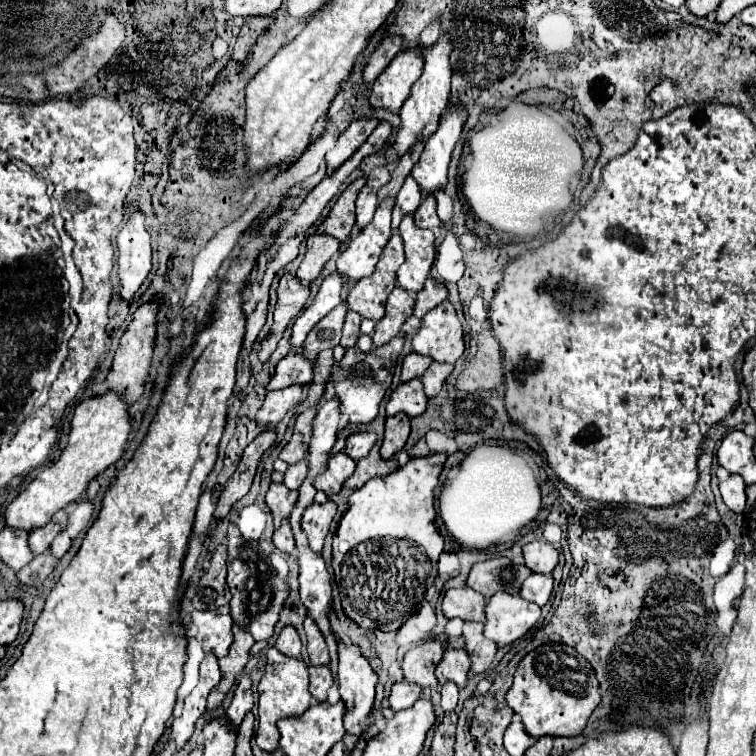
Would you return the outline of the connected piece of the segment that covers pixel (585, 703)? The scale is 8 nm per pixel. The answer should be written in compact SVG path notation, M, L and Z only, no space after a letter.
M544 644L524 656L520 662L514 684L506 694L508 706L522 718L524 728L530 736L578 736L590 714L600 704L598 680L592 666L572 646L566 644Z

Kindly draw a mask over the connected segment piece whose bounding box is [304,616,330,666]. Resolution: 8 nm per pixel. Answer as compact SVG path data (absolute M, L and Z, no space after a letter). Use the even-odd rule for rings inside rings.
M308 616L304 620L304 630L306 630L306 638L308 638L308 656L310 656L310 664L314 666L322 666L322 664L328 664L330 658L328 658L328 648L326 648L326 642L322 638L322 632L318 630L316 622Z

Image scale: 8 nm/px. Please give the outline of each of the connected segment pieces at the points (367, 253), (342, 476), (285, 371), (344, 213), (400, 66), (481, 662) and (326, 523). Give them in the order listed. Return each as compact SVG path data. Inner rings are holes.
M392 200L382 202L366 230L360 230L356 238L348 240L346 250L340 252L336 260L336 272L344 280L360 280L376 270L378 258L392 236L390 228L392 204L394 204Z
M338 452L338 454L330 456L326 470L316 476L314 488L326 492L328 496L336 494L336 492L340 492L342 484L346 482L346 478L354 472L354 468L356 468L354 460L350 460L344 452Z
M288 354L276 366L276 372L274 372L270 384L266 386L266 390L274 392L274 390L282 390L286 386L308 386L312 382L312 368L314 368L312 360L294 358L292 354Z
M358 178L354 180L336 200L336 204L332 206L330 214L324 218L324 222L318 226L320 234L330 234L334 238L338 238L340 242L346 242L350 236L350 230L356 222L354 216L354 202L358 192L362 190L362 186L366 184L366 178Z
M420 48L406 50L394 56L388 68L372 84L370 106L374 110L384 108L392 114L398 114L402 104L410 96L410 86L420 78L422 66L424 60Z
M466 622L464 624L464 638L466 638L466 650L468 656L472 660L472 672L480 674L484 672L496 654L496 644L486 640L484 634L484 624L476 624L476 622Z
M330 500L326 504L312 504L304 510L300 526L302 526L304 534L308 536L310 548L316 554L322 554L324 538L328 534L328 528L330 528L330 522L334 520L334 516L336 516L336 504Z

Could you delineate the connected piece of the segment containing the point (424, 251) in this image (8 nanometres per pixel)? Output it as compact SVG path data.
M410 216L402 220L400 236L404 240L406 260L398 270L398 284L410 294L418 294L426 284L436 256L436 238L432 230L414 226L414 220Z

